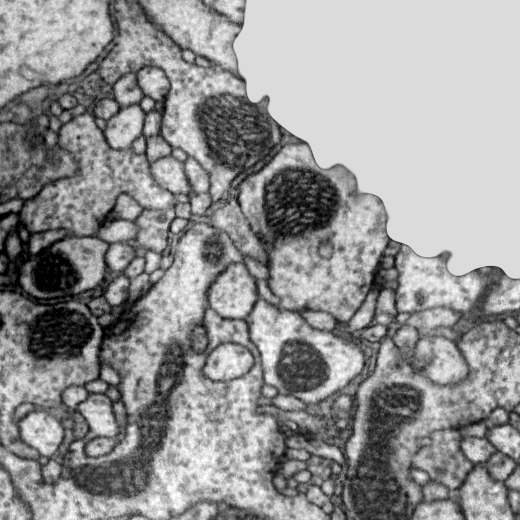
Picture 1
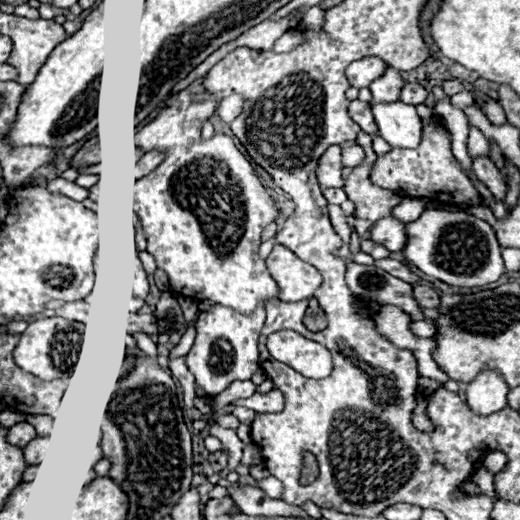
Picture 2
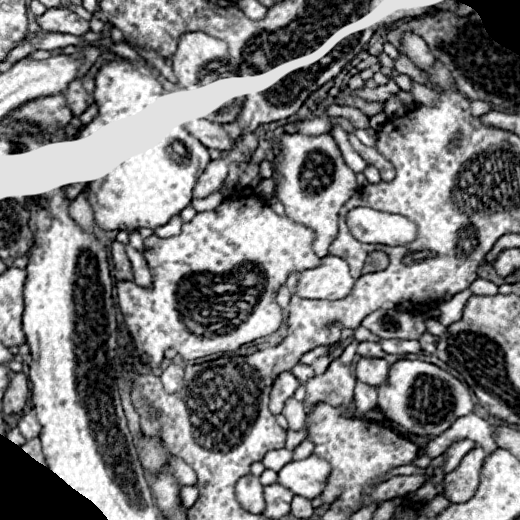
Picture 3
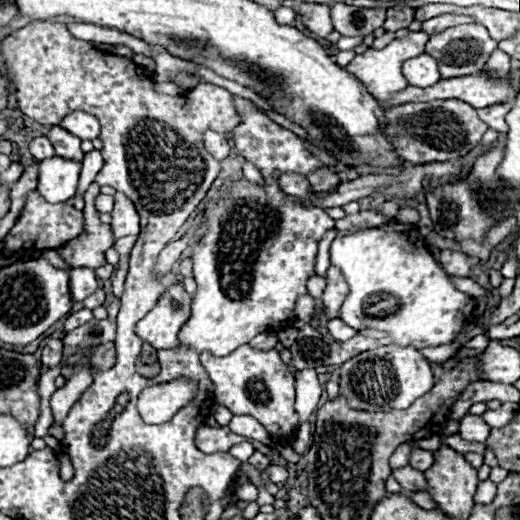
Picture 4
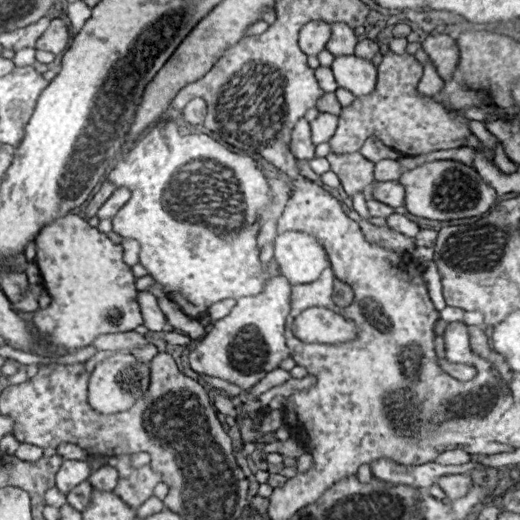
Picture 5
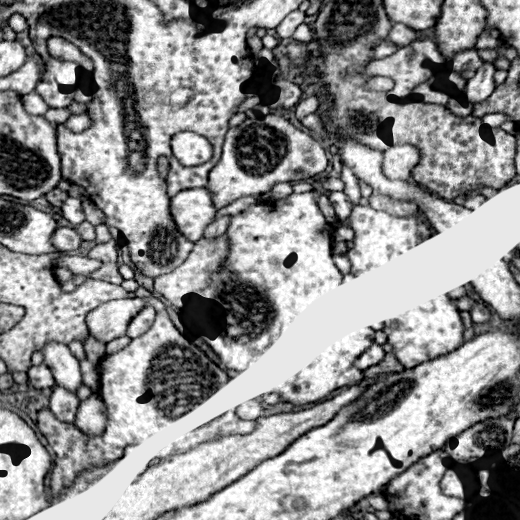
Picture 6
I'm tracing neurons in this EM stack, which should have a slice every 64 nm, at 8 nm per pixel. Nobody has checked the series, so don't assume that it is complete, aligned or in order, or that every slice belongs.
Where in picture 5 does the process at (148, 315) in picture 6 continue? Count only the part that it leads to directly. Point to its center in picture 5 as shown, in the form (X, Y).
(302, 147)

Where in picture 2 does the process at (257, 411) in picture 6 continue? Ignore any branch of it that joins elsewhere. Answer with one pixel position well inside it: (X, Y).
(232, 106)

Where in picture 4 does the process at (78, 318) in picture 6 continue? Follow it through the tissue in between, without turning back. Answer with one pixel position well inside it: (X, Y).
(41, 226)

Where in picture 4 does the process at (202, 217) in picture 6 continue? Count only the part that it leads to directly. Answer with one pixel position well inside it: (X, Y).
(159, 328)

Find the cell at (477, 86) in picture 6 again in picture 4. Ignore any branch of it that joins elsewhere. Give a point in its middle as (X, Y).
(473, 430)

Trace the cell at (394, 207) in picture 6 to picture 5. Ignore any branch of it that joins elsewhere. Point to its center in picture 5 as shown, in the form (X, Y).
(125, 342)

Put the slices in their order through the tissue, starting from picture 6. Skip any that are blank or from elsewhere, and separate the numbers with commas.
6, 1, 5, 3, 2, 4

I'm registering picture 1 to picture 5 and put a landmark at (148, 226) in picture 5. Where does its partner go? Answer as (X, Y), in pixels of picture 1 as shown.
(363, 220)

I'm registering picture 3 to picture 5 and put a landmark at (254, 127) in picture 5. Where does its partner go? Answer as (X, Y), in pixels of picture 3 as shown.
(229, 384)

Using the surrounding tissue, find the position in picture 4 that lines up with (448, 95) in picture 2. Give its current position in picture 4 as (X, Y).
(8, 152)

